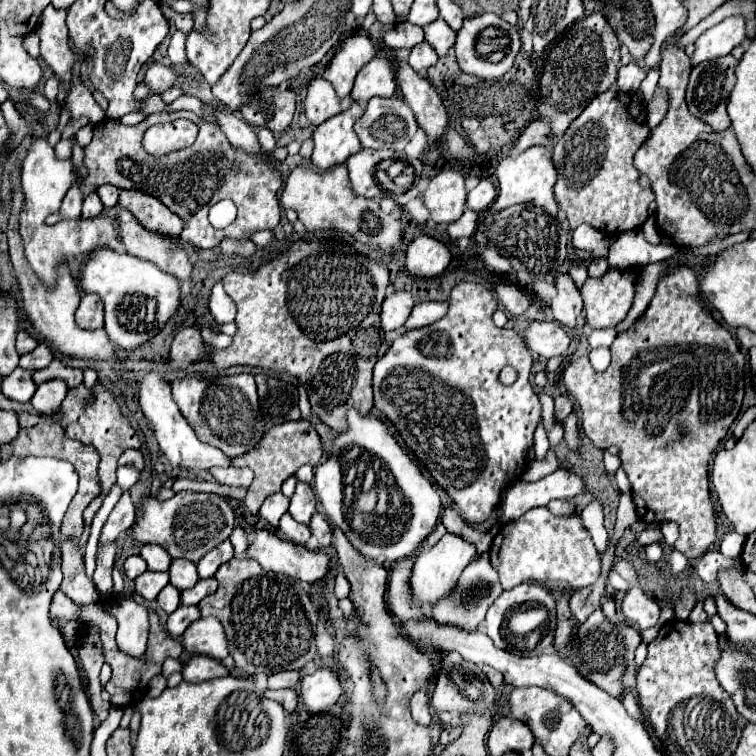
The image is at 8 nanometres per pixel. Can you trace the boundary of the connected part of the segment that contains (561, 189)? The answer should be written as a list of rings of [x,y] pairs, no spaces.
[[[608,89],[592,99],[568,131],[554,141],[552,163],[558,171],[554,195],[558,207],[566,211],[572,231],[582,223],[588,223],[608,237],[616,237],[618,233],[640,229],[644,225],[654,193],[640,187],[640,173],[632,165],[632,157],[648,135],[650,125],[646,121],[646,105],[636,93]]]

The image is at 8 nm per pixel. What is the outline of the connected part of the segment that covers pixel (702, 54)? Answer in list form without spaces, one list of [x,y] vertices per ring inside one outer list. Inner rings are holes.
[[[740,15],[728,17],[698,37],[698,41],[694,43],[696,45],[694,55],[690,57],[690,65],[696,67],[702,61],[724,57],[734,47],[738,47],[744,39],[746,39],[744,19],[740,19]]]

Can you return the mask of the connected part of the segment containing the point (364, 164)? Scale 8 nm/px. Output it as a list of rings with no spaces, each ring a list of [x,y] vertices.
[[[362,149],[360,153],[352,155],[346,165],[348,165],[348,173],[350,173],[350,185],[358,195],[364,197],[382,197],[382,189],[376,183],[374,177],[374,167],[384,161],[384,159],[392,159],[394,153],[390,149],[380,149],[380,151],[368,151]]]

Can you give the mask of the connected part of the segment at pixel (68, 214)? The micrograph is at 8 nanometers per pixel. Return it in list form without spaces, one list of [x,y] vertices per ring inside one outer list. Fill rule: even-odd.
[[[76,179],[76,183],[70,187],[70,191],[66,193],[64,201],[62,201],[62,207],[56,215],[50,215],[50,219],[46,219],[48,225],[52,223],[58,223],[58,221],[64,221],[64,219],[80,219],[80,211],[82,211],[82,201],[84,201],[84,195],[80,191],[80,179]]]

